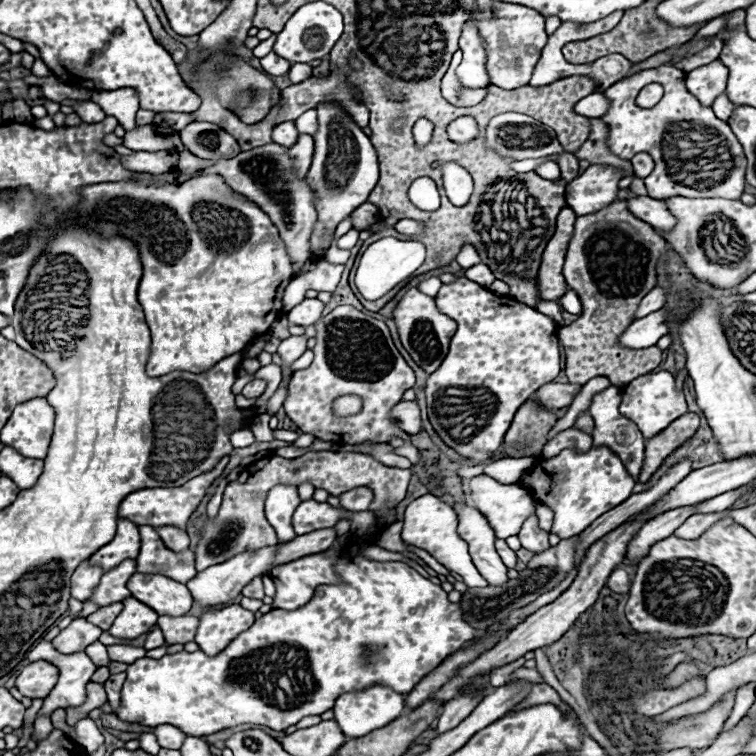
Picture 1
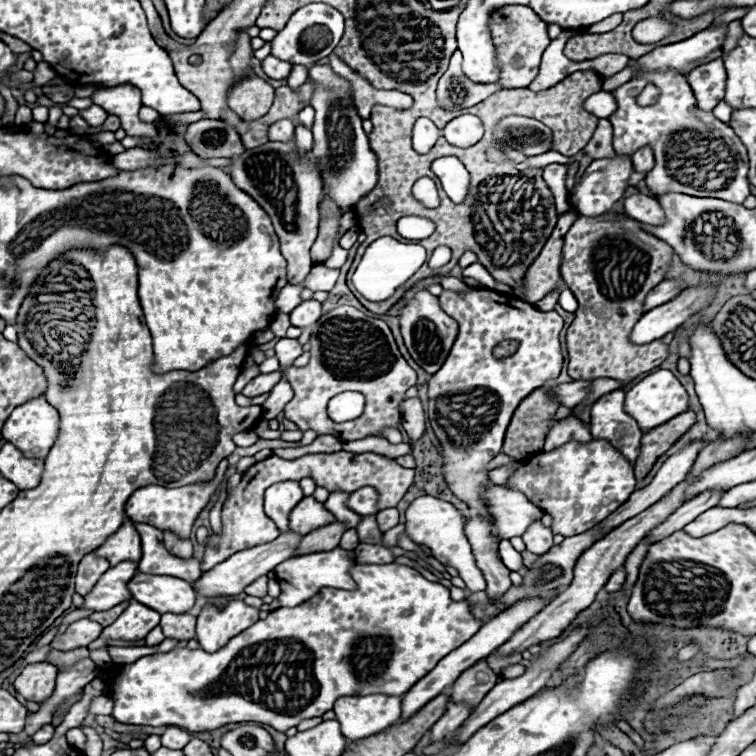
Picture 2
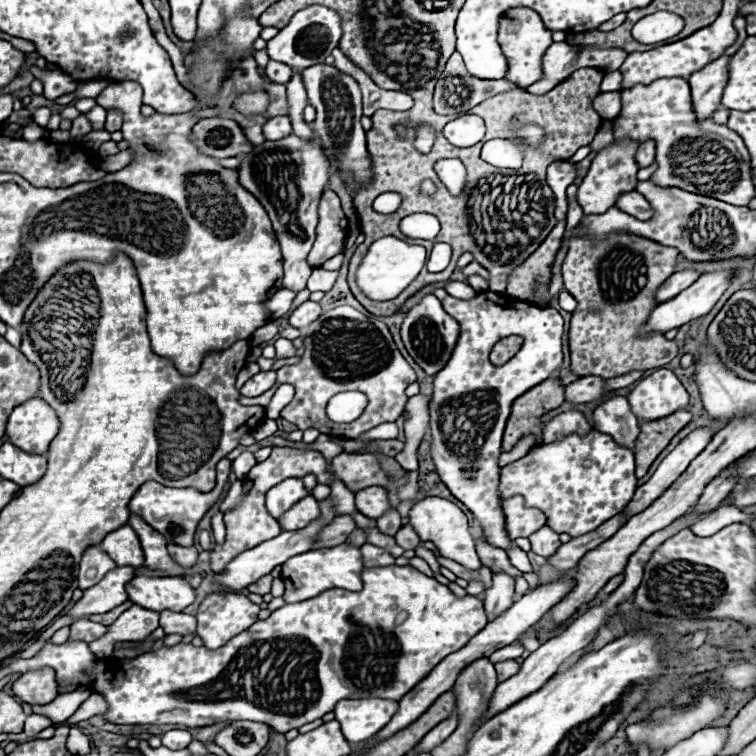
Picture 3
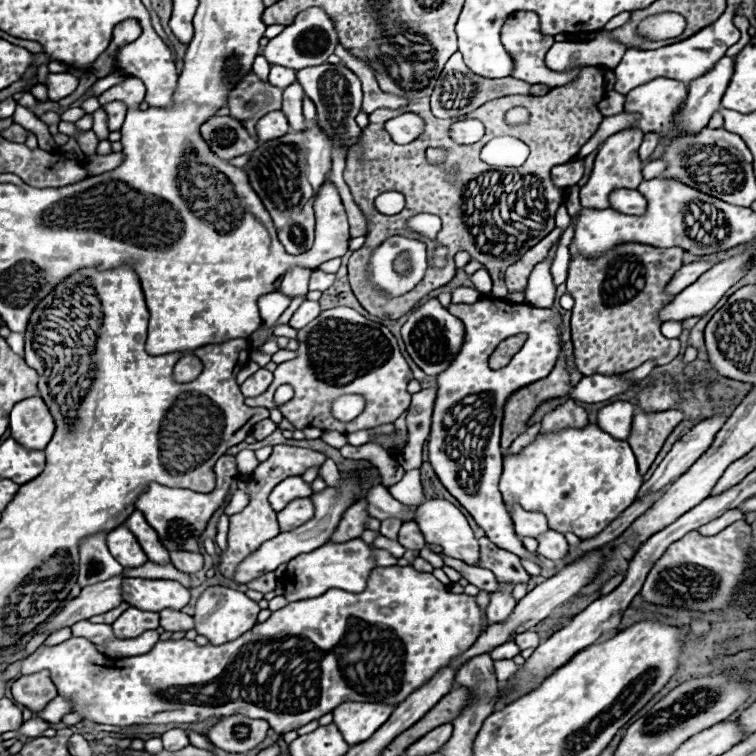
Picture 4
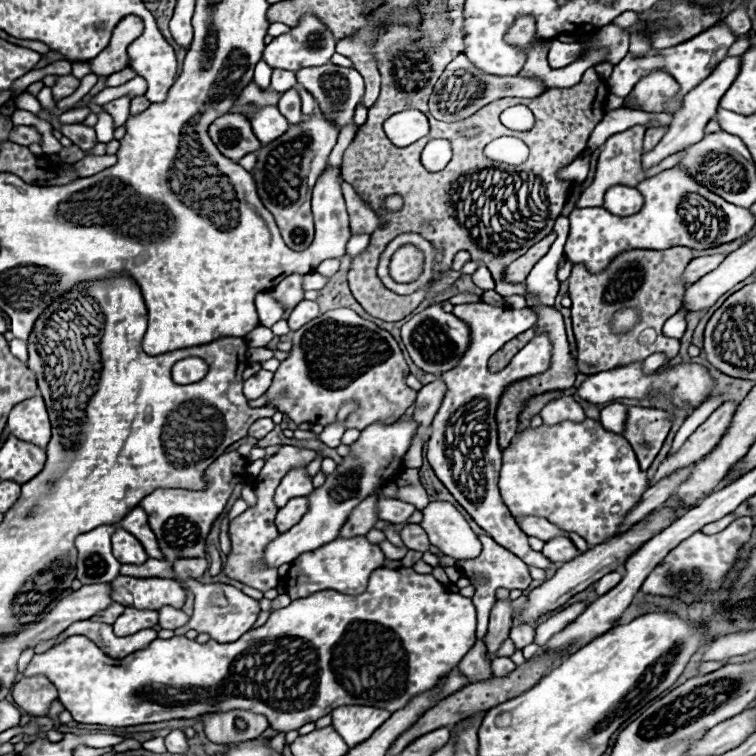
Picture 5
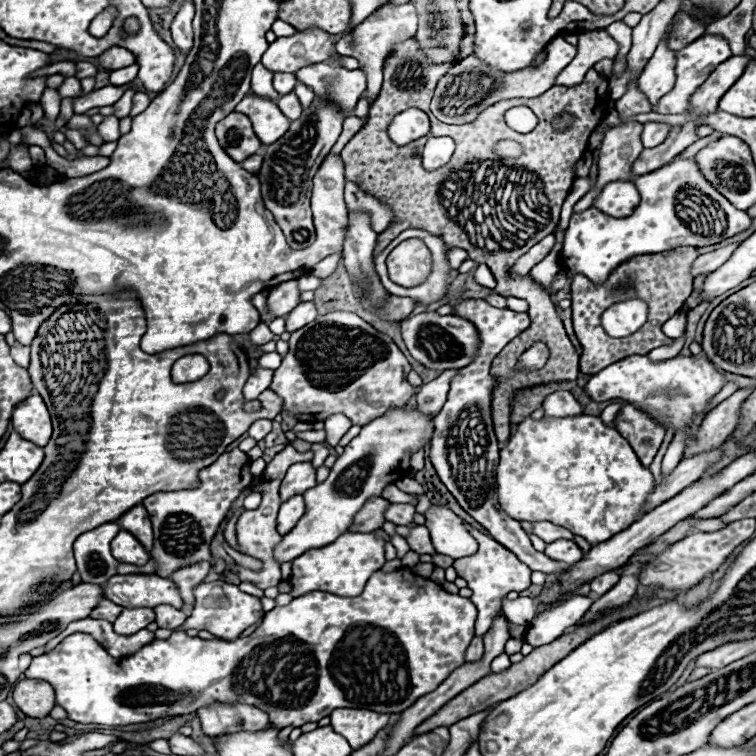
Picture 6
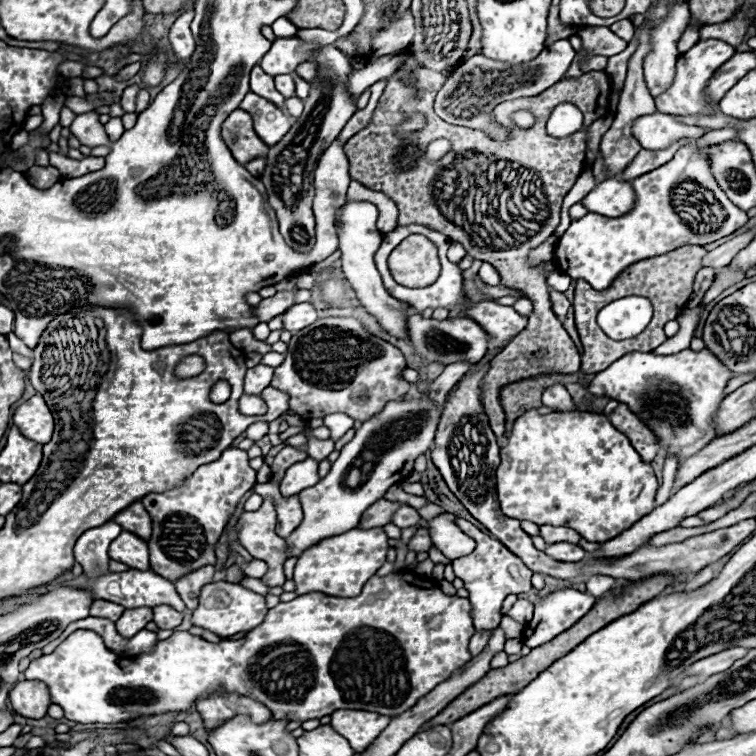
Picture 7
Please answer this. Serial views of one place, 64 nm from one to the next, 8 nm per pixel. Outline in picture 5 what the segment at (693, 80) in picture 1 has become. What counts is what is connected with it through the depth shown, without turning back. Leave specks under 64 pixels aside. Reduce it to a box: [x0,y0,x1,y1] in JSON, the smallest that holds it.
[642,58,740,170]

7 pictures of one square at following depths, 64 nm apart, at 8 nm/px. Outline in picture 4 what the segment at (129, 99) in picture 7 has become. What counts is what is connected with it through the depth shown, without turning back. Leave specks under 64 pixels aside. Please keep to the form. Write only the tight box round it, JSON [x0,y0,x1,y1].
[104,102,126,130]

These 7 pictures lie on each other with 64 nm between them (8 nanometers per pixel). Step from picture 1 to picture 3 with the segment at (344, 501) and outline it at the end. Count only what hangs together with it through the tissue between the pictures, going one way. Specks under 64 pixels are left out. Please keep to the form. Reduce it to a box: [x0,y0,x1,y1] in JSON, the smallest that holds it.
[356,486,392,518]

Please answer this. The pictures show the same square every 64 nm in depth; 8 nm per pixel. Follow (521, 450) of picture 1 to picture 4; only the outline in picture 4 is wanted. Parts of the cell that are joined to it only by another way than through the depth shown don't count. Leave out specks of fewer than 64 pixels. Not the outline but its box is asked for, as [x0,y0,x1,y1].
[500,354,570,450]

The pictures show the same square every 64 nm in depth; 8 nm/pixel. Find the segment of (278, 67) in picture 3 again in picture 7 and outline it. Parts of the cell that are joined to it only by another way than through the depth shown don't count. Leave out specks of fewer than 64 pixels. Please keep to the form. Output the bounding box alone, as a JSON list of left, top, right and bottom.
[274,74,294,98]

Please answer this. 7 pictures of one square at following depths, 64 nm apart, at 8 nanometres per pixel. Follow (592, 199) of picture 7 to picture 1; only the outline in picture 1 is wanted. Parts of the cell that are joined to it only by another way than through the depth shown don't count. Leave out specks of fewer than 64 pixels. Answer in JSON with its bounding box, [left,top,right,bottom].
[628,196,676,232]

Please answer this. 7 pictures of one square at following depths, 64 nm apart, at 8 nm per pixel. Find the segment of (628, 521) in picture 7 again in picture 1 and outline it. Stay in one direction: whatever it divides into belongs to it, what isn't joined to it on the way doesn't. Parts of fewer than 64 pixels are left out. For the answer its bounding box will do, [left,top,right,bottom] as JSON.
[524,448,636,538]

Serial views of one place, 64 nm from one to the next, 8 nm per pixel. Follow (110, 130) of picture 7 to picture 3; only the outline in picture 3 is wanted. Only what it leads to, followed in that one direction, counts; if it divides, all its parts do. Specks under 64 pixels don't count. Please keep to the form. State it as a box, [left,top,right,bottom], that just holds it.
[86,106,106,130]

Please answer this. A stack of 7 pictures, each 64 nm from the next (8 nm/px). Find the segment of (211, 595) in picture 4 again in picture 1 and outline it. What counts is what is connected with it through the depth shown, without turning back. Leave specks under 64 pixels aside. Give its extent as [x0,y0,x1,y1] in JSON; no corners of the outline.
[196,604,255,656]

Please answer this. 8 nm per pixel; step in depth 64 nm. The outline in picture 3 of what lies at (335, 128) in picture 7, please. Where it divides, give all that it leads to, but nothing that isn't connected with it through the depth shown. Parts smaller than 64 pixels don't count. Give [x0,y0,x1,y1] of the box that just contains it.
[236,134,328,292]

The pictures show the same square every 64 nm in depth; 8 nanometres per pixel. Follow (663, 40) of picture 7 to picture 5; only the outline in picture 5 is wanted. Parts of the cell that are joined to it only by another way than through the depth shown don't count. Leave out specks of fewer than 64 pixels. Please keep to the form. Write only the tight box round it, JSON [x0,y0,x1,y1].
[628,70,678,114]

